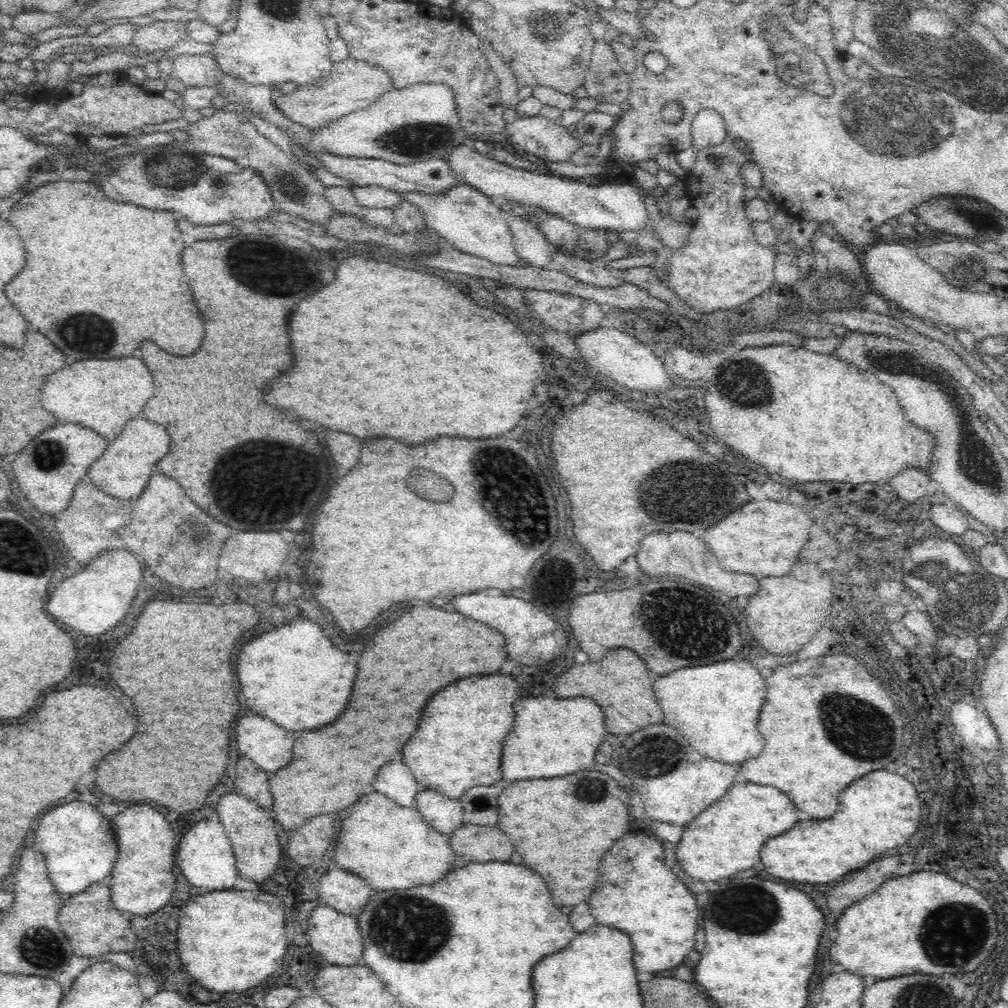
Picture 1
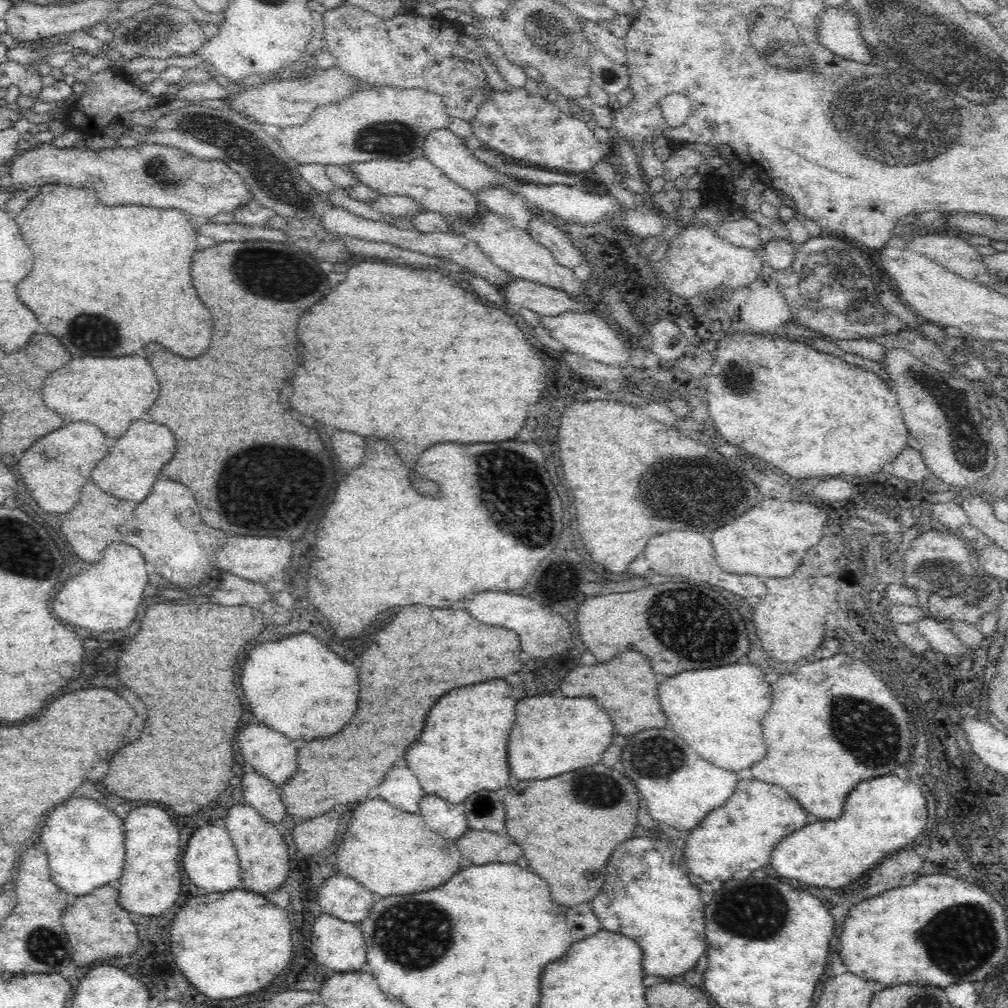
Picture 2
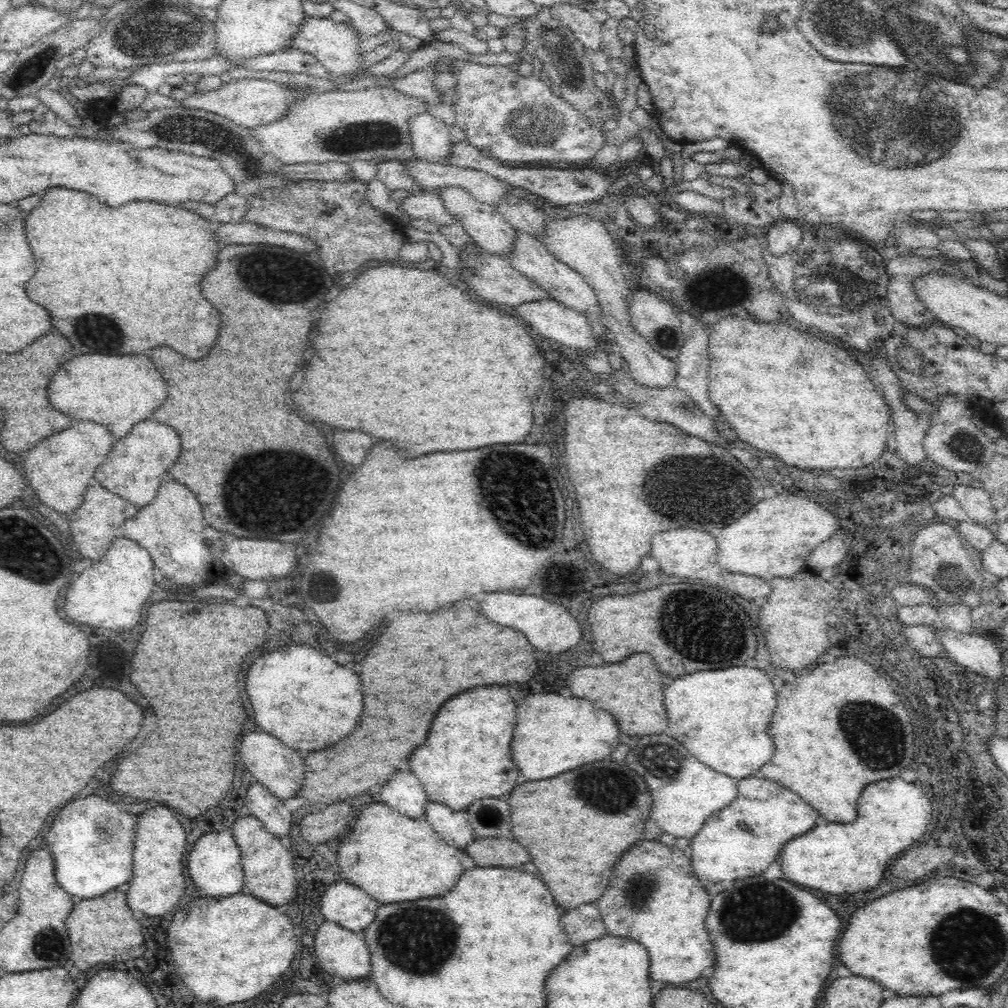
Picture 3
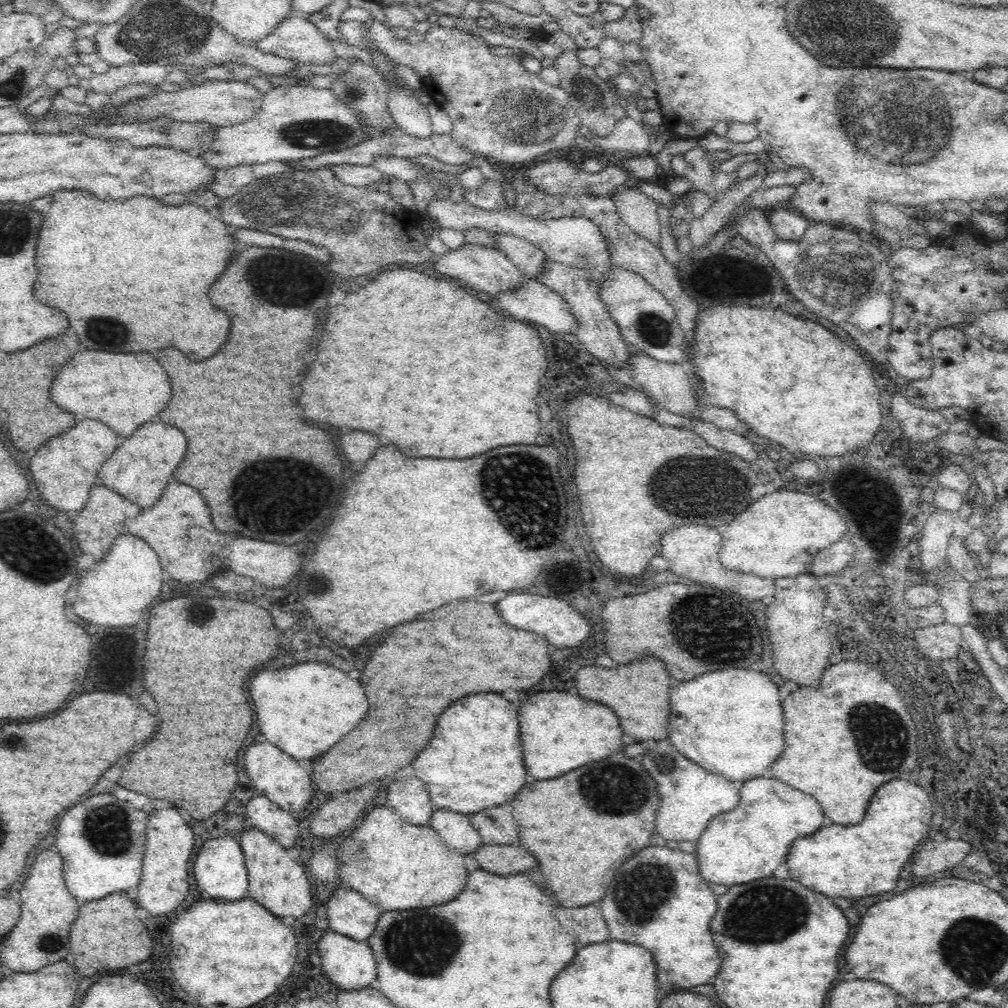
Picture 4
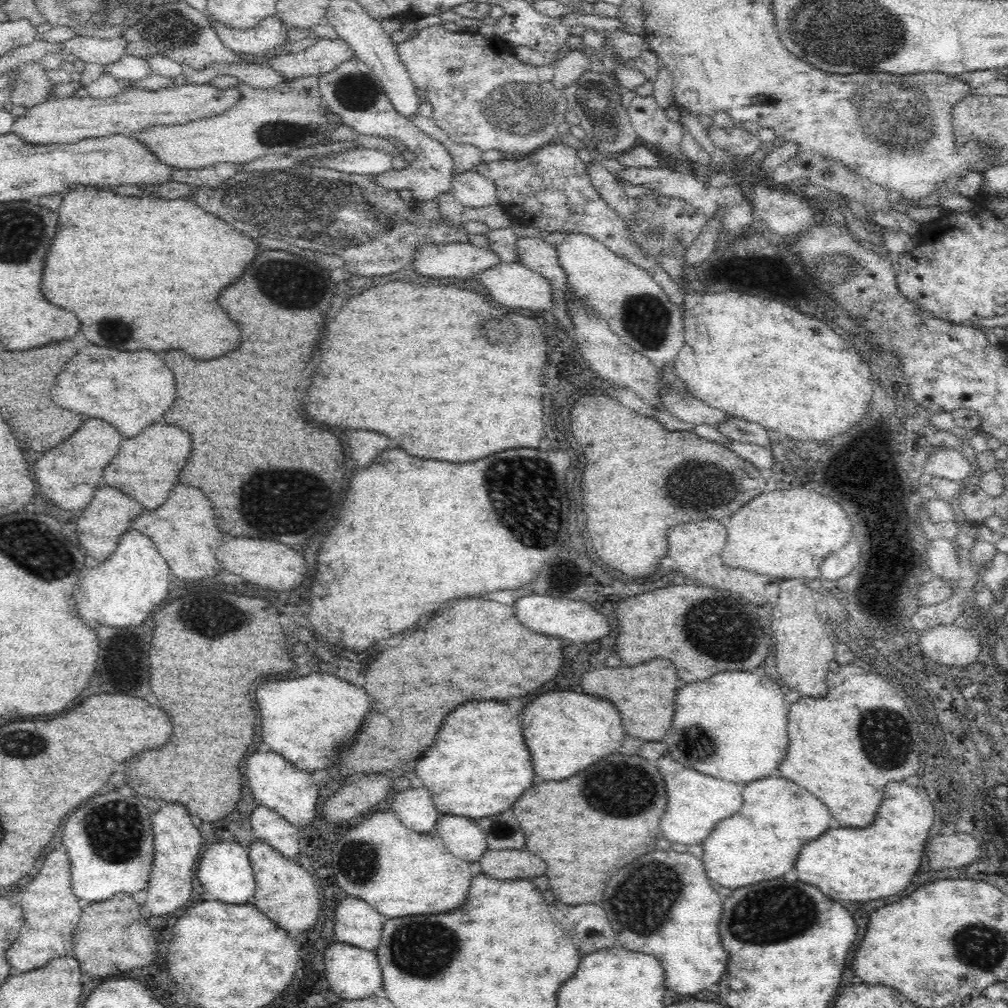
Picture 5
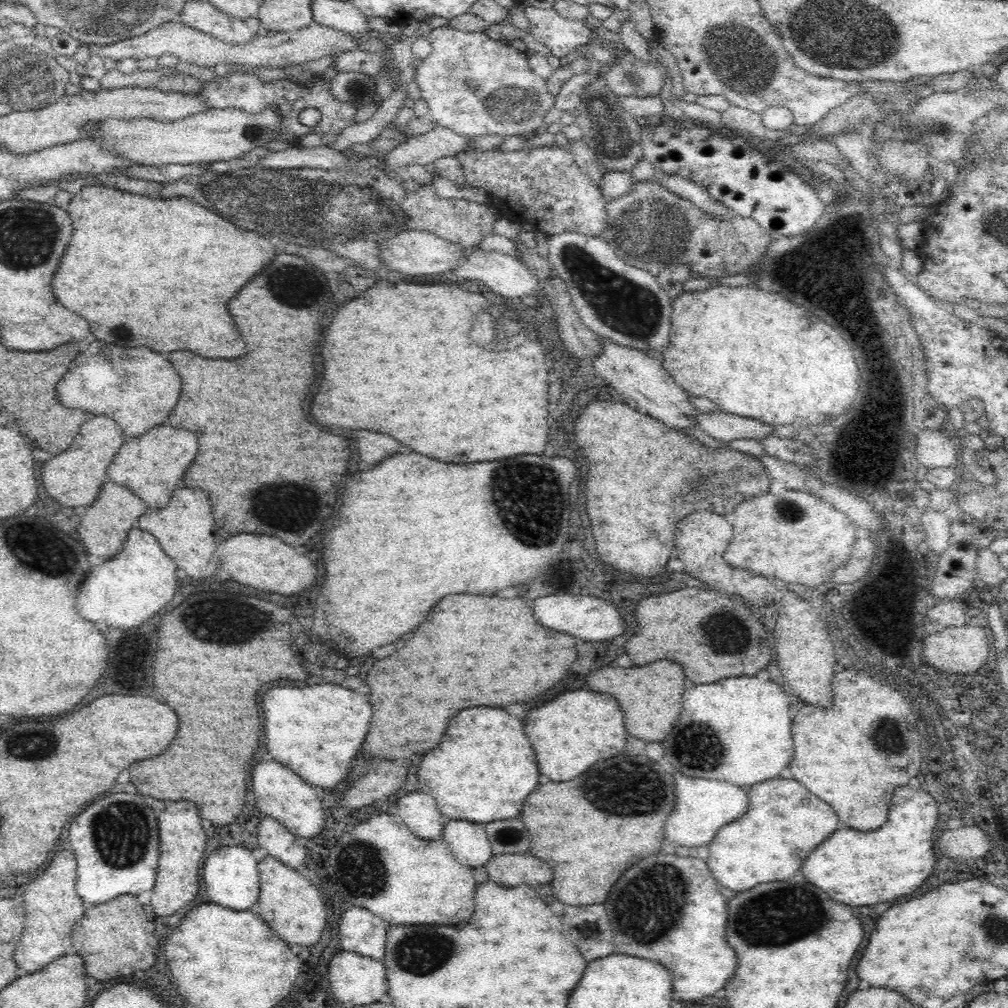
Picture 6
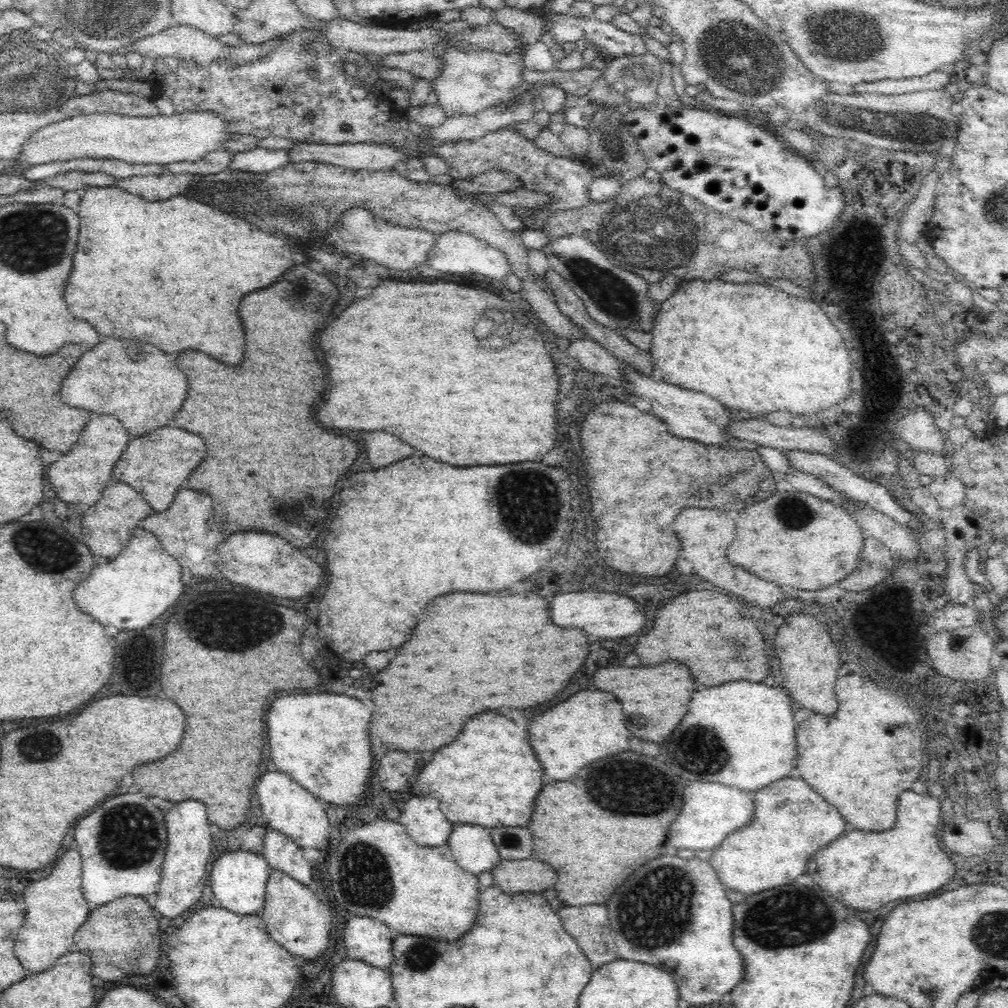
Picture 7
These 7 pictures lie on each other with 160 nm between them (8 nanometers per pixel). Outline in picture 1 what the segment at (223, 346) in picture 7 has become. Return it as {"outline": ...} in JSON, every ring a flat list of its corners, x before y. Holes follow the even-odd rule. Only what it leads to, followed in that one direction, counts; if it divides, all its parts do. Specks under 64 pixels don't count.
{"outline":[[50,182,42,188,32,190,30,194,22,196,18,200,18,204,12,208,8,222,20,232,22,242,26,246,26,264,22,266,22,272,10,280,10,284,6,284,6,296,8,300,14,304,14,308,20,310,20,314,38,328,38,332,42,332,44,336,48,336,56,348,60,348,68,358,72,360,86,360,86,358,122,358,122,356,130,356,134,348,140,348,142,340,152,340,156,346,160,346,162,350,176,354,176,356,188,356,192,354,204,336,204,322,198,316,198,310,194,306,194,298,188,286,188,280,182,272,182,264,180,264,180,252,184,248,182,244,182,234,176,226,176,220,170,212,160,212,160,210,148,210,148,208,140,208,134,204,122,204,122,202,114,202,110,198,106,198,102,194,102,189,90,182]]}

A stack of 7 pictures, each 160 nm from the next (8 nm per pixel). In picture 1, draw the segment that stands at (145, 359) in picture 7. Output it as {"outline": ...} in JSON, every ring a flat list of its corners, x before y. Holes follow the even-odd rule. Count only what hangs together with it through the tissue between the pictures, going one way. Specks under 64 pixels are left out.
{"outline":[[138,358,110,360,78,360,54,372,42,388,42,404,48,412,64,422,92,428,102,438,120,436,130,418,142,412,146,400,154,394,154,380]]}

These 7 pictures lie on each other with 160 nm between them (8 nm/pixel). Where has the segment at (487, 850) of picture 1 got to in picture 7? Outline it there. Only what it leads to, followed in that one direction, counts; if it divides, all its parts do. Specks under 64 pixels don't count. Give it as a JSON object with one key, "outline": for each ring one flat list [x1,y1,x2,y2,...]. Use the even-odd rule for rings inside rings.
{"outline":[[501,859,491,870,495,885,506,894,518,892,542,893,556,884,558,874,540,860]]}

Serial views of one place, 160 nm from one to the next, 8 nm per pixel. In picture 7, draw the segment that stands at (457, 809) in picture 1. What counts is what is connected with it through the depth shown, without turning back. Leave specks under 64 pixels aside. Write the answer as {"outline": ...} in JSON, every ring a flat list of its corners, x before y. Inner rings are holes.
{"outline":[[454,823,446,843,454,860,475,875,491,871,502,859,488,829,477,824]]}

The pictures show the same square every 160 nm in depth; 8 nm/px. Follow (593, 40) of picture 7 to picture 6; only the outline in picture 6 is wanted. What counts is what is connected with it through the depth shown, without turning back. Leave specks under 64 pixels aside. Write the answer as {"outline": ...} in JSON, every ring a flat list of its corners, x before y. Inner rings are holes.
{"outline":[[526,6,524,13,529,25,527,31,536,42,545,45,552,56,564,60,565,55,579,44,590,44,590,30,581,20,564,18,554,10]]}

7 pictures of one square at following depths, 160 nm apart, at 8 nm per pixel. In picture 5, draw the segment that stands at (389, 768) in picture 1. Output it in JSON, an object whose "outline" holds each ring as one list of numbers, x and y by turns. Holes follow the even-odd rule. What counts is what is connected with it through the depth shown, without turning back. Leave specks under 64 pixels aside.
{"outline":[[410,786,399,791,390,804,398,818,416,832,435,832,440,813,432,801,430,791,418,786]]}

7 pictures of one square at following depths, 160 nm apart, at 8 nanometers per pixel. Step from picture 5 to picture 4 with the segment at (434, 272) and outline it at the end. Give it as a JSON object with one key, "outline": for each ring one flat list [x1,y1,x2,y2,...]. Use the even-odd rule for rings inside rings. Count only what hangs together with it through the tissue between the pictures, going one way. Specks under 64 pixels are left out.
{"outline":[[464,244,456,250,441,250,441,257,434,263,434,270,444,276,459,280,462,282,462,286,476,288,476,290,490,294,495,298,500,293,519,289,526,279,531,278,526,276,504,252,478,244]]}

